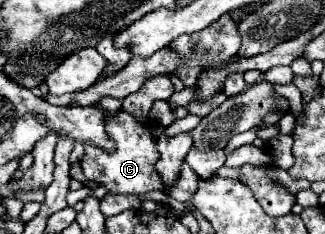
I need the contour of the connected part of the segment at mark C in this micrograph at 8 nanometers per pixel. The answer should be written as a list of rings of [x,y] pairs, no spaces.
[[[120,110],[114,116],[106,114],[106,132],[108,138],[116,144],[114,152],[104,152],[104,148],[96,148],[94,144],[84,144],[84,158],[80,162],[82,172],[88,182],[96,182],[104,186],[110,194],[148,194],[152,191],[162,191],[163,182],[156,171],[154,164],[160,154],[156,152],[156,140],[148,124],[142,124],[132,114]]]

